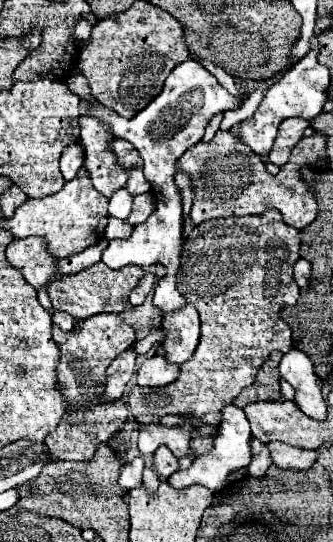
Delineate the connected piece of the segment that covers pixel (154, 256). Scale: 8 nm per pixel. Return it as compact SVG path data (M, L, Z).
M189 58L169 74L161 94L145 110L141 110L135 118L125 120L125 118L119 118L117 114L111 114L105 106L99 106L95 98L91 98L91 90L83 74L71 76L67 86L79 98L87 98L93 104L91 114L95 114L95 118L99 118L101 122L109 124L115 136L131 142L133 148L137 148L137 152L141 154L145 162L145 168L143 168L145 178L151 184L153 196L157 198L157 210L143 224L135 226L129 238L109 240L109 246L103 252L103 262L113 270L119 270L129 264L135 264L141 268L162 264L167 273L165 277L159 279L153 298L159 318L185 308L187 302L177 288L177 270L181 266L179 258L183 250L183 202L181 202L181 192L175 186L175 172L177 172L175 164L185 154L185 150L189 150L203 138L205 126L209 124L209 120L215 114L227 112L227 90L197 60Z

